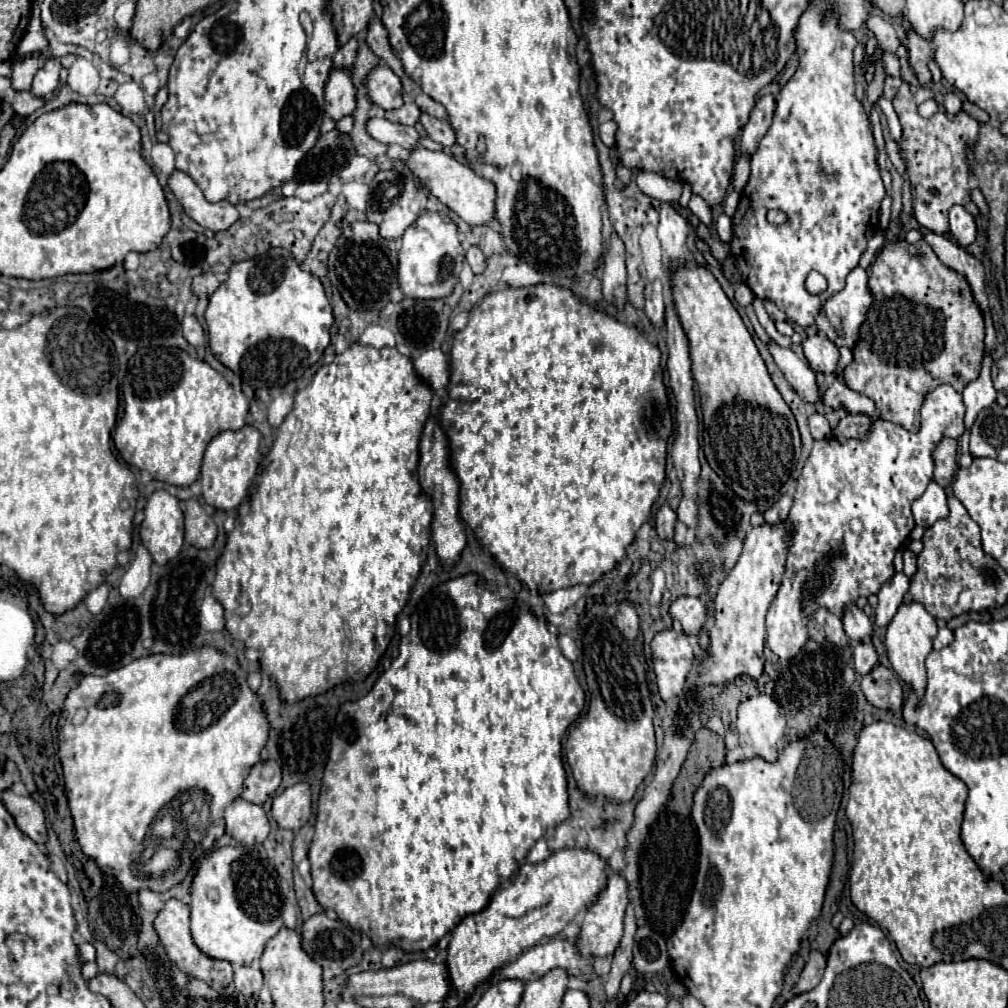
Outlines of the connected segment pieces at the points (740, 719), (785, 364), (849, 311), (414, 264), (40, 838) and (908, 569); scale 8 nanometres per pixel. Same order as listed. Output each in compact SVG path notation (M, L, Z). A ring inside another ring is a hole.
M757 695L747 699L739 707L737 715L739 743L745 757L763 757L775 763L783 747L785 717L779 705L769 695Z
M769 345L769 353L773 355L773 361L779 365L785 379L793 387L793 391L805 403L819 405L821 403L821 389L815 381L813 369L807 363L803 363L791 349L783 349L779 345Z
M855 267L847 277L845 289L835 293L821 307L821 313L817 317L817 327L821 333L827 335L827 339L833 339L833 343L837 347L847 347L853 351L859 341L859 329L867 317L869 307L871 307L871 291L867 289L867 271L861 267Z
M425 211L405 233L399 249L399 283L405 297L413 299L439 299L453 291L465 251L459 241L459 229L453 221L445 221L437 211Z
M5 791L1 801L5 803L7 811L13 815L17 827L29 835L35 843L45 845L47 843L47 825L45 825L45 813L43 809L29 797L15 795L13 791Z
M905 549L905 551L903 551L903 561L905 561L905 569L903 569L903 573L905 573L907 577L913 577L915 571L917 571L917 555L911 553L909 549Z

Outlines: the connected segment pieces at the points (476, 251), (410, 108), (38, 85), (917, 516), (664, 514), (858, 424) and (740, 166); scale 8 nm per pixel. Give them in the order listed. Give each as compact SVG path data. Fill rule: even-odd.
M469 247L467 263L471 265L473 273L483 273L483 269L487 267L487 259L485 259L485 255L483 255L483 251L479 247Z
M405 103L399 109L385 111L385 119L393 121L393 123L403 123L403 125L415 125L419 121L419 113L421 113L421 109L415 103Z
M49 59L37 71L33 85L31 85L31 93L35 97L49 97L53 93L53 89L59 85L59 69L61 69L61 65L55 59Z
M935 481L929 483L929 487L925 489L925 493L915 499L913 503L913 519L917 525L921 527L931 527L935 521L947 517L949 509L947 509L947 495L943 491L943 487L939 487Z
M663 505L659 509L659 513L657 513L657 519L655 519L655 529L657 529L657 533L659 533L659 537L663 541L671 541L673 539L675 523L677 523L675 511L669 505Z
M845 415L839 425L833 429L835 435L841 435L841 437L857 437L857 439L863 439L869 429L871 429L871 417L867 415ZM865 431L865 433L863 433Z
M741 153L735 163L735 171L733 171L733 187L737 191L741 191L747 183L747 179L749 179L749 157L747 157L747 153Z

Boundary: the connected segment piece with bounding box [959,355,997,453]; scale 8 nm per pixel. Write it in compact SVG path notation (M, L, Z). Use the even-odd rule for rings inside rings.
M985 355L983 359L983 369L981 369L981 375L965 385L963 389L963 401L965 401L965 407L967 407L967 413L965 413L965 433L960 437L959 445L962 453L969 453L969 439L970 430L975 423L975 417L977 413L983 409L983 407L989 407L995 403L995 397L997 397L997 391L991 383L991 365L993 365L993 359L989 355Z

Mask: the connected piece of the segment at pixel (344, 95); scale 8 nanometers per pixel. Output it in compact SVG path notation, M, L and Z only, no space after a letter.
M333 69L325 85L325 115L341 119L357 107L357 87L351 79L351 69Z

